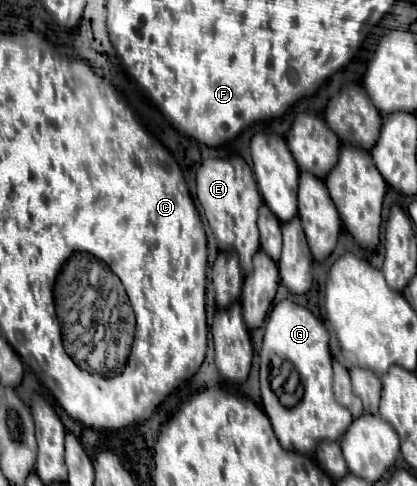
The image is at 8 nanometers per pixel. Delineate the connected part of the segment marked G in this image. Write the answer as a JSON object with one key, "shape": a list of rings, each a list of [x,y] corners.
{"shape":[[[292,300],[278,302],[266,322],[260,350],[260,392],[264,412],[270,416],[274,434],[286,450],[310,454],[316,450],[320,440],[340,440],[346,428],[352,424],[350,410],[338,404],[332,392],[332,356],[328,350],[328,332],[308,308]]]}

